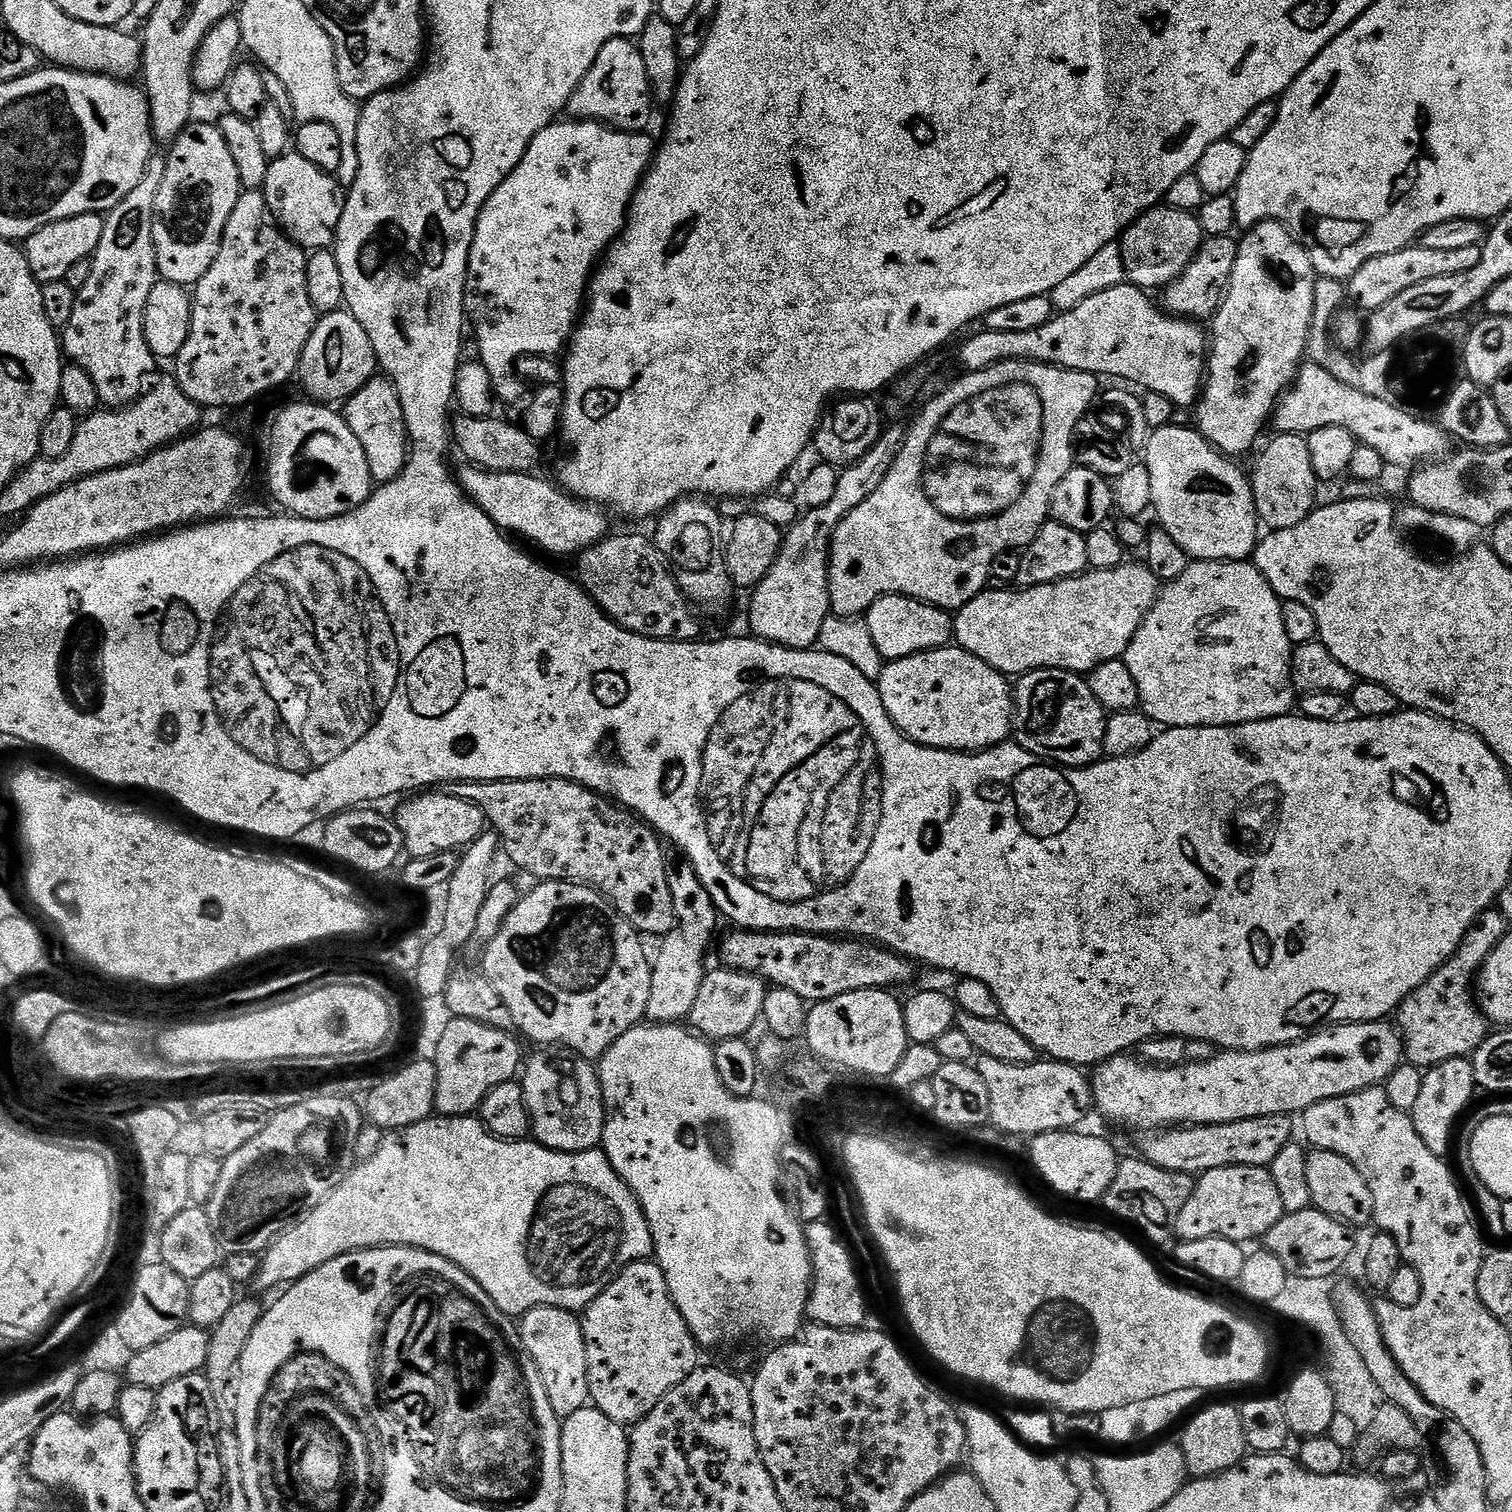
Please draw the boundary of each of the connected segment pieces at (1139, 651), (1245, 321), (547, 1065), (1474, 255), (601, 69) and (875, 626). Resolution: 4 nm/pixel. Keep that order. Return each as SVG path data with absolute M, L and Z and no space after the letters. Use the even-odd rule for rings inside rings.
M1192 560L1177 580L1169 580L1161 587L1154 606L1148 611L1142 626L1134 634L1122 659L1130 670L1130 678L1134 678L1134 686L1138 686L1139 707L1153 725L1164 728L1209 728L1258 722L1289 715L1298 700L1298 693L1292 687L1293 647L1290 638L1286 638L1286 625L1282 622L1282 601L1270 586L1270 582L1262 578L1255 563L1248 560Z
M1261 220L1259 224L1247 229L1243 235L1244 241L1241 239L1236 249L1234 274L1228 283L1228 290L1224 294L1224 300L1220 304L1219 312L1210 321L1212 332L1210 328L1210 347L1206 361L1206 379L1199 401L1194 408L1194 413L1196 412L1195 427L1218 451L1223 452L1229 458L1240 458L1243 452L1248 452L1252 447L1254 447L1253 449L1257 447L1256 435L1263 430L1264 424L1266 428L1266 425L1271 421L1272 414L1276 411L1276 403L1291 388L1293 380L1296 379L1297 372L1302 367L1302 361L1305 359L1305 357L1303 358L1304 352L1307 353L1309 351L1308 339L1310 338L1312 319L1314 318L1314 286L1318 279L1314 266L1308 257L1308 252L1283 224L1277 224L1274 220Z
M548 1046L543 1050L536 1050L532 1057L527 1057L522 1068L522 1083L524 1085L524 1097L528 1113L532 1119L531 1135L537 1144L544 1144L556 1152L589 1152L591 1148L597 1147L604 1139L604 1099L602 1098L602 1086L600 1085L600 1074L597 1065L591 1060L586 1060L582 1056L575 1055L567 1050L561 1050L556 1046Z
M1479 244L1466 246L1459 250L1426 250L1419 246L1394 250L1394 254L1382 254L1378 258L1370 258L1366 266L1361 266L1346 282L1346 296L1352 300L1361 313L1377 312L1386 302L1391 302L1402 294L1402 290L1410 290L1410 286L1424 284L1430 278L1446 278L1446 274L1462 274L1462 270L1474 270L1478 266L1478 258L1482 258L1482 247Z
M631 39L606 42L582 82L568 99L567 115L573 120L597 120L619 132L644 132L652 120L654 93L639 47Z
M908 596L878 598L878 602L868 608L866 619L874 646L878 646L878 654L882 654L885 661L901 660L919 652L943 648L954 636L954 620L945 609L911 600Z

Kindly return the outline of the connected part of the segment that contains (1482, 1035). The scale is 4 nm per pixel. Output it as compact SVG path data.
M1500 911L1484 912L1453 956L1400 1003L1394 1013L1394 1024L1403 1039L1407 1063L1427 1070L1442 1062L1450 1062L1450 1058L1471 1057L1478 1046L1482 1046L1490 1034L1490 1024L1474 995L1474 981L1494 946L1498 946L1509 931L1510 922Z

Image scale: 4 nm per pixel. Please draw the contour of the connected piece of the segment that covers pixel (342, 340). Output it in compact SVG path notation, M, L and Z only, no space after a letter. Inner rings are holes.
M341 310L321 315L317 319L316 329L310 334L310 342L306 342L306 350L302 354L298 369L298 380L304 383L304 388L313 401L343 402L353 396L367 380L373 379L377 372L374 346L370 346L370 338L366 338L366 330L362 330L362 322L358 322L358 318L354 318L347 310Z

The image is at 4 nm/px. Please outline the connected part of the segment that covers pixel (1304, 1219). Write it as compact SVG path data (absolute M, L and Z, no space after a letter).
M1310 1207L1297 1212L1285 1212L1284 1217L1262 1237L1263 1247L1286 1266L1289 1276L1298 1278L1330 1278L1352 1256L1352 1236L1349 1225L1330 1214Z

